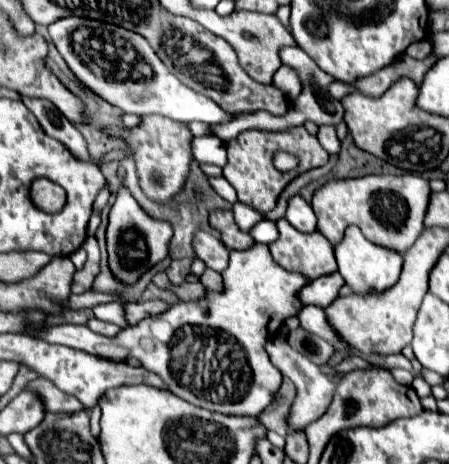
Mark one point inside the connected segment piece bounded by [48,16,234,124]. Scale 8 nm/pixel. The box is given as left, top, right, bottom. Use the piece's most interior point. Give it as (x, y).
(120, 66)

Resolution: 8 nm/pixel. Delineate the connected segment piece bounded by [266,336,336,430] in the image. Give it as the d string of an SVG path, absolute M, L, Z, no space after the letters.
M274 336L274 338L266 344L266 352L268 352L272 364L274 364L284 376L288 376L288 378L294 382L296 390L298 390L296 400L294 400L294 404L292 404L292 412L290 412L288 424L290 424L292 430L304 430L310 422L318 420L318 416L322 416L322 412L326 412L326 408L330 406L330 396L334 396L334 384L336 384L336 382L334 382L332 378L328 378L328 376L320 370L320 366L314 366L314 364L312 364L310 360L306 360L300 352L296 352L294 348L290 348L284 336Z

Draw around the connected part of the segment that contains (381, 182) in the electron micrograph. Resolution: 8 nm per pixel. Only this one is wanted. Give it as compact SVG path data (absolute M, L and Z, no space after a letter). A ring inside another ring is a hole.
M374 174L350 180L328 180L312 196L312 208L318 218L318 232L330 240L332 246L342 242L344 230L356 224L362 234L384 248L406 252L422 234L422 220L430 196L428 180L416 174Z

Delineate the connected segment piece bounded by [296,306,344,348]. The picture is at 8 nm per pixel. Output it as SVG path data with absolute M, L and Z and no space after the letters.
M302 306L296 314L296 318L300 320L300 326L306 328L306 332L312 332L316 336L326 338L326 342L330 342L336 348L344 348L342 342L338 340L338 336L334 336L334 330L328 326L324 310L322 308L314 308L314 306Z

